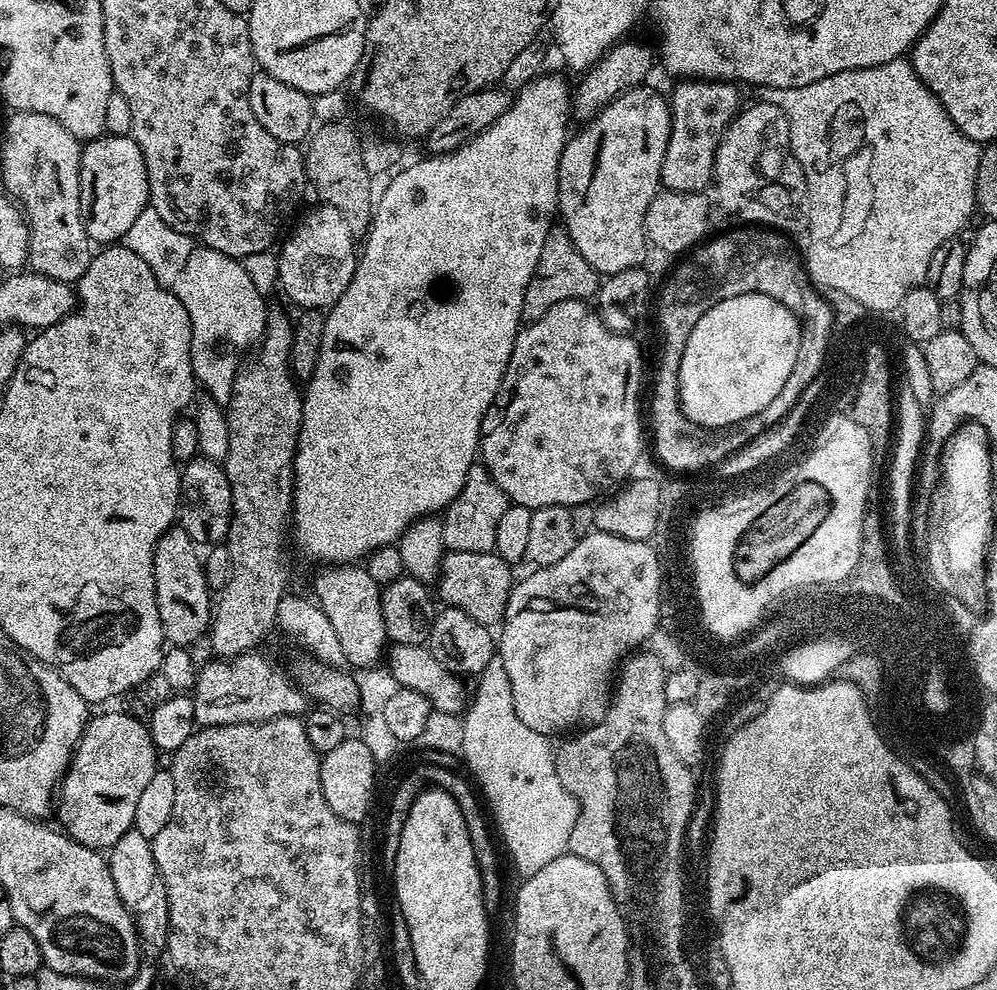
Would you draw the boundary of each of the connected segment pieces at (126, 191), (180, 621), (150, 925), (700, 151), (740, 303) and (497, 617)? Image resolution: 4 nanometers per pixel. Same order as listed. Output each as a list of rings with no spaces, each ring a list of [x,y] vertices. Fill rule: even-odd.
[[[107,134],[99,136],[96,140],[87,141],[80,149],[80,213],[82,214],[82,222],[86,226],[86,234],[100,246],[111,246],[117,242],[123,241],[126,230],[130,230],[130,226],[138,219],[138,214],[142,214],[144,208],[149,207],[148,198],[148,175],[146,174],[146,162],[142,150],[138,146],[138,142],[131,136],[109,136]]]
[[[173,526],[158,538],[154,550],[154,586],[156,605],[162,622],[164,639],[172,646],[192,646],[195,640],[205,639],[214,615],[213,601],[208,601],[210,589],[204,577],[204,565],[198,545],[186,530]]]
[[[133,828],[127,831],[115,843],[112,849],[109,849],[107,857],[110,866],[111,878],[114,886],[117,887],[118,896],[121,898],[123,905],[126,906],[128,912],[133,915],[136,925],[137,939],[141,943],[141,947],[148,957],[160,955],[167,949],[169,934],[169,899],[166,897],[165,883],[162,882],[161,872],[158,870],[157,862],[154,860],[151,839],[144,837],[138,830]]]
[[[684,78],[677,84],[680,85],[670,95],[672,125],[660,171],[660,183],[670,191],[699,193],[707,189],[707,184],[709,187],[713,179],[713,164],[721,136],[741,111],[741,89],[727,80]]]
[[[766,294],[726,296],[722,302],[705,308],[698,326],[686,338],[686,350],[680,363],[680,411],[691,424],[709,430],[728,430],[746,418],[766,410],[790,378],[797,361],[801,321],[793,309],[774,302]]]
[[[445,551],[444,558],[440,566],[440,575],[438,577],[438,585],[440,584],[440,596],[444,599],[443,603],[450,608],[457,608],[466,614],[470,614],[470,618],[474,618],[474,622],[482,622],[490,630],[495,629],[497,625],[503,621],[506,614],[506,602],[512,593],[512,585],[514,583],[513,565],[507,564],[501,556],[497,556],[495,551],[490,552],[450,552]]]

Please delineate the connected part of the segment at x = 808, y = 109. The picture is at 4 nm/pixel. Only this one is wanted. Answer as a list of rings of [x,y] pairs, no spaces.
[[[901,58],[891,60],[882,66],[870,66],[862,70],[842,70],[838,74],[830,74],[830,78],[818,78],[818,82],[810,82],[810,86],[798,86],[797,88],[760,88],[758,92],[759,99],[766,103],[773,103],[774,106],[782,108],[782,112],[786,114],[789,123],[790,146],[792,148],[793,158],[799,162],[802,170],[805,172],[805,182],[808,184],[808,205],[807,205],[807,223],[806,235],[808,241],[804,244],[804,256],[802,252],[802,264],[806,269],[806,276],[812,284],[819,281],[821,284],[831,284],[832,287],[840,288],[848,295],[856,297],[857,300],[864,301],[864,304],[870,304],[874,308],[893,309],[893,305],[900,305],[902,298],[906,298],[906,294],[910,294],[912,288],[919,288],[927,281],[928,271],[930,270],[930,258],[934,258],[934,250],[938,250],[938,246],[942,246],[942,242],[957,239],[961,235],[960,231],[968,224],[968,219],[974,216],[976,212],[976,179],[978,178],[978,158],[980,157],[981,145],[975,140],[966,138],[966,134],[962,134],[962,130],[958,130],[958,126],[954,126],[954,122],[950,118],[950,114],[946,114],[946,110],[942,106],[942,102],[938,102],[938,98],[931,90],[922,82],[922,78],[918,78],[918,74],[914,70],[911,59]]]

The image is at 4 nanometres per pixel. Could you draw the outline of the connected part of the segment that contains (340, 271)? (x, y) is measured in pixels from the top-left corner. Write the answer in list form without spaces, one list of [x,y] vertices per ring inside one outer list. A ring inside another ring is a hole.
[[[329,204],[318,206],[297,224],[277,253],[279,287],[301,309],[330,308],[353,280],[358,259],[356,241],[341,212]]]

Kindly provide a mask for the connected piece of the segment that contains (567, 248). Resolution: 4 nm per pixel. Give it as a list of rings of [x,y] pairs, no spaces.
[[[553,226],[546,234],[546,242],[542,242],[542,254],[538,257],[538,266],[530,278],[530,286],[526,286],[526,294],[522,298],[522,317],[531,322],[542,318],[550,306],[558,306],[558,302],[567,300],[588,300],[595,297],[600,288],[601,275],[595,272],[578,254],[570,234],[562,226]]]

